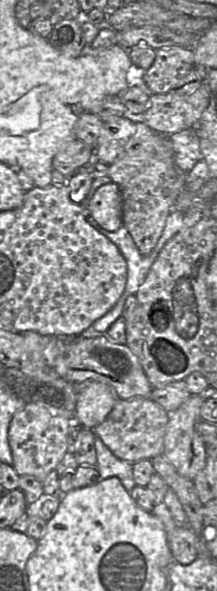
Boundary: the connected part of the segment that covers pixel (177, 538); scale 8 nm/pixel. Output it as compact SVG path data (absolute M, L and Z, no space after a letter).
M164 502L153 507L151 513L165 527L173 560L183 565L192 563L198 556L197 536L187 525L178 525Z

